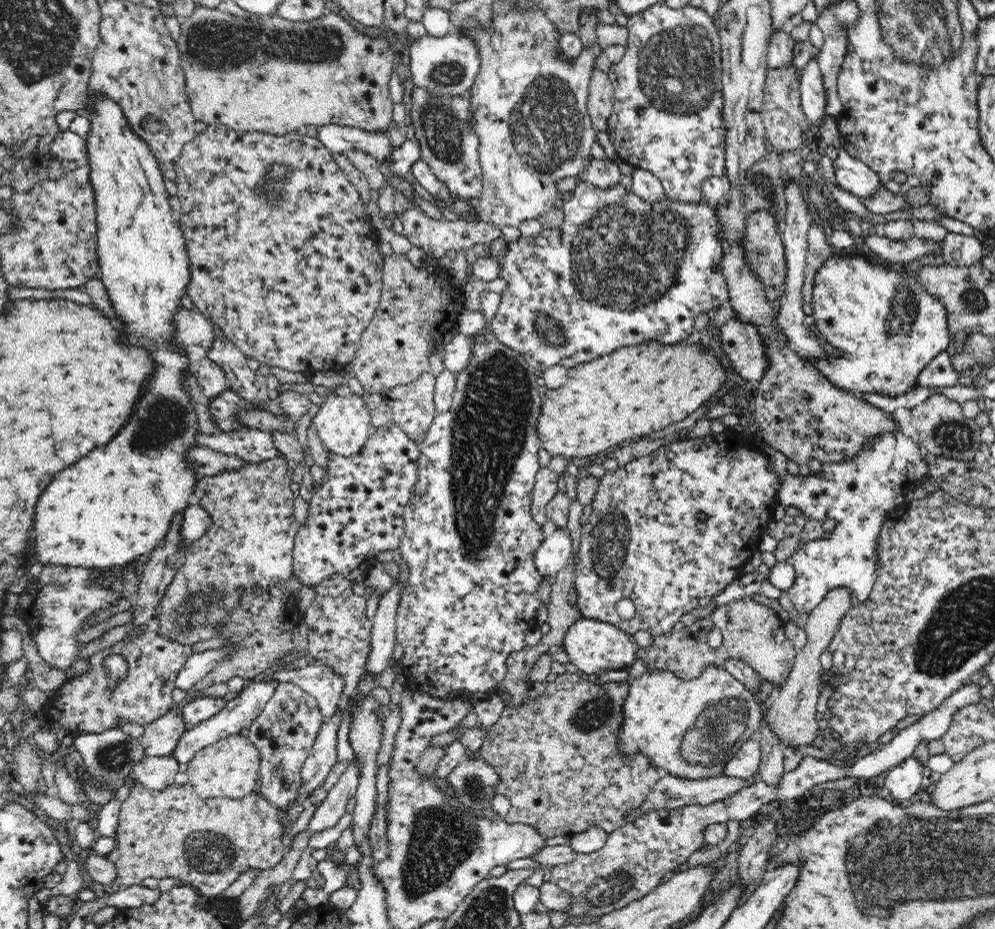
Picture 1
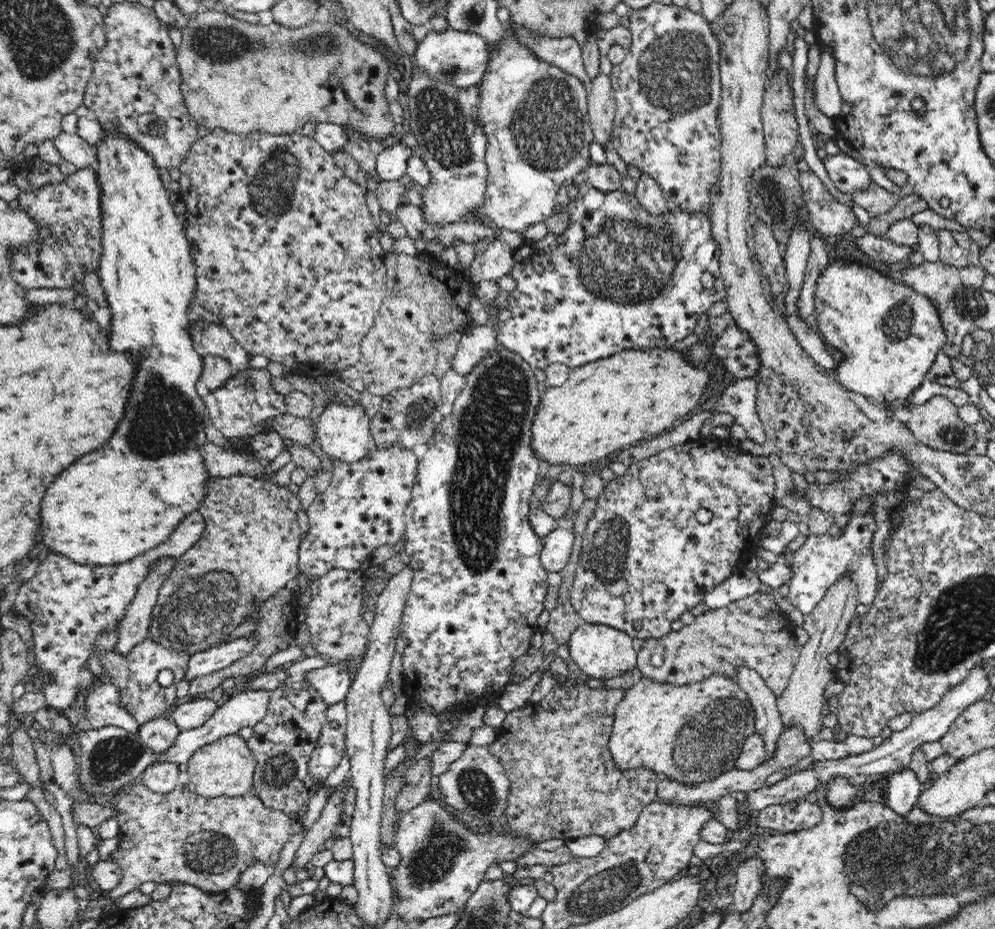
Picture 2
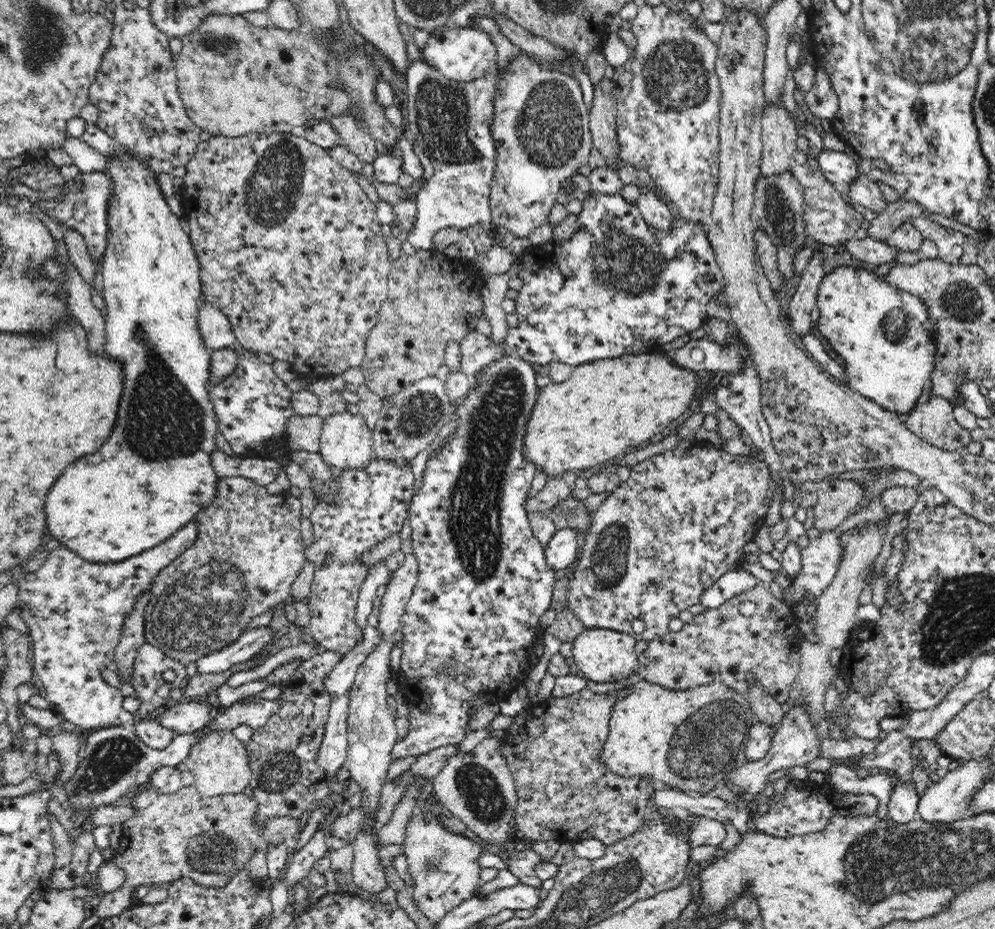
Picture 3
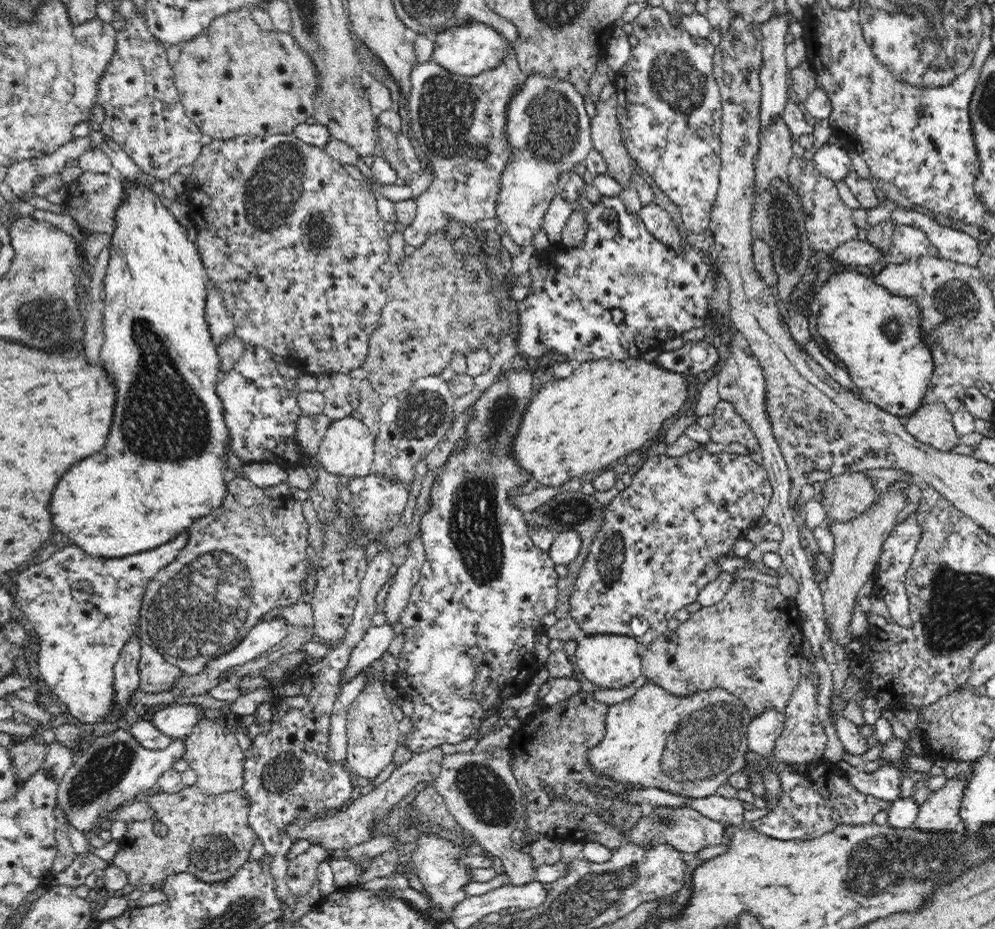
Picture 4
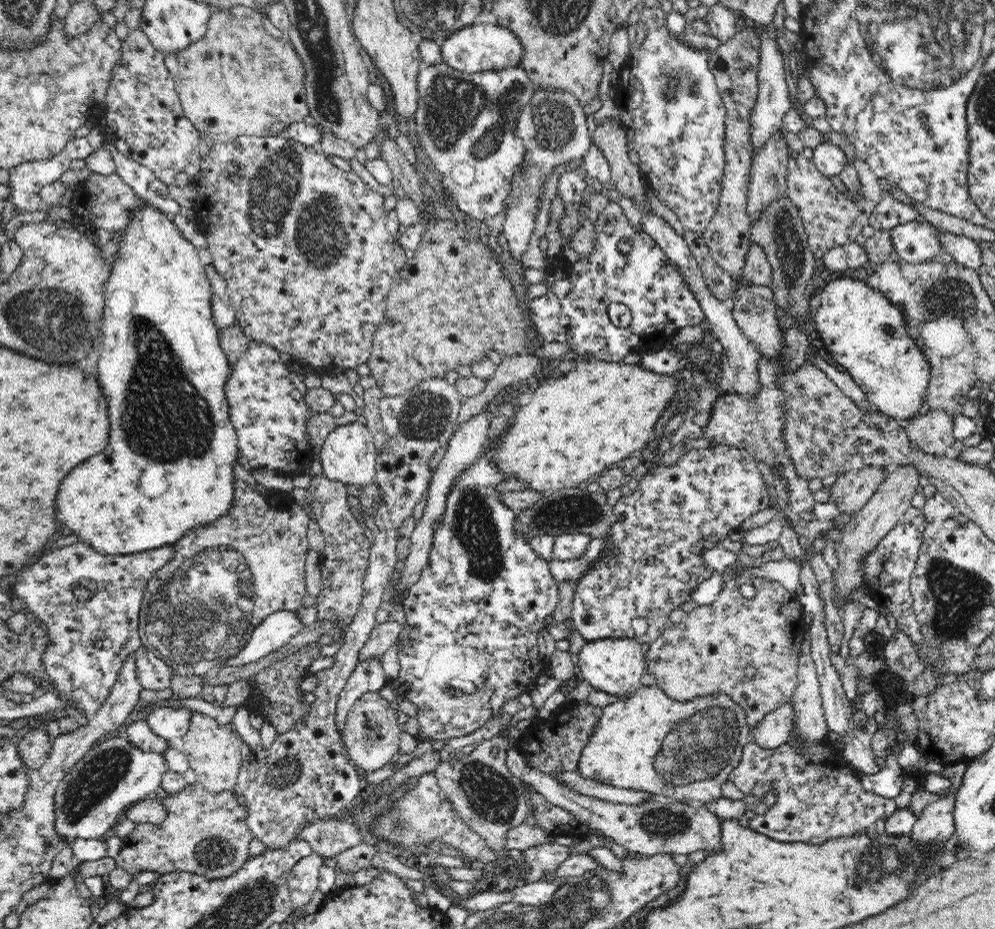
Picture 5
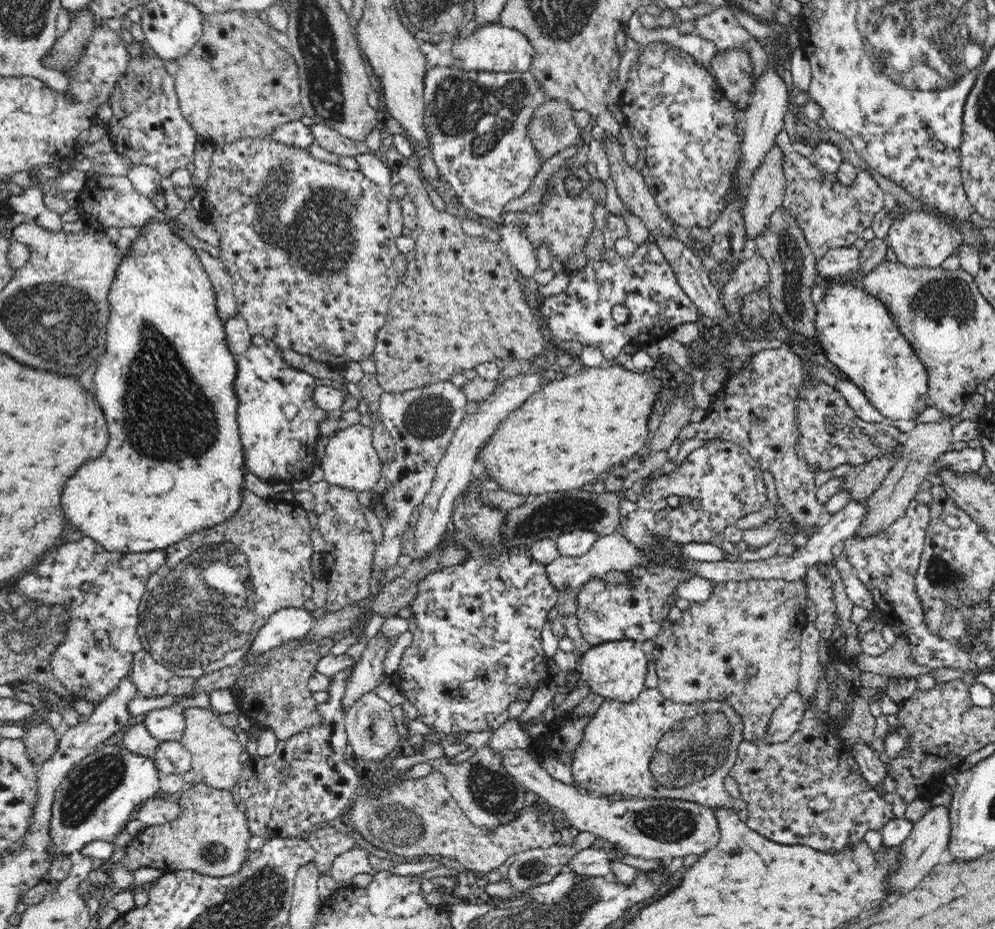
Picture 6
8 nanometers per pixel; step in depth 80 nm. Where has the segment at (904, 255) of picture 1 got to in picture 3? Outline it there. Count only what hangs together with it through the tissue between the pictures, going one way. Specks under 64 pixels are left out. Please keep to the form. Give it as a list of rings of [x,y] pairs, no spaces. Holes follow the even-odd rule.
[[[870,237],[864,239],[854,238],[846,241],[844,242],[844,247],[852,258],[876,265],[892,261],[899,252],[898,249],[891,247],[888,243],[882,243],[882,241],[874,240]]]

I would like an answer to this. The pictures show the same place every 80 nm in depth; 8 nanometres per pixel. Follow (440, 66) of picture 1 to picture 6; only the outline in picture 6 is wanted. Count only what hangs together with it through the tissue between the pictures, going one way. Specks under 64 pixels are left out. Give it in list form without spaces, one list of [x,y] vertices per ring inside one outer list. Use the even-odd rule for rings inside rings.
[[[499,23],[476,29],[452,47],[453,66],[464,70],[526,72],[533,63],[534,47],[525,34]]]

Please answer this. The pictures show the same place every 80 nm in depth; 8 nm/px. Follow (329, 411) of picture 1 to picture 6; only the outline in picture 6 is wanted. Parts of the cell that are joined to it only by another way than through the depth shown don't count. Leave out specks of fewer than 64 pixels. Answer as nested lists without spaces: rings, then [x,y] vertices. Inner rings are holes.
[[[361,423],[339,429],[329,438],[325,456],[320,460],[325,480],[330,485],[351,491],[374,491],[381,475],[381,462],[373,447],[372,429]]]

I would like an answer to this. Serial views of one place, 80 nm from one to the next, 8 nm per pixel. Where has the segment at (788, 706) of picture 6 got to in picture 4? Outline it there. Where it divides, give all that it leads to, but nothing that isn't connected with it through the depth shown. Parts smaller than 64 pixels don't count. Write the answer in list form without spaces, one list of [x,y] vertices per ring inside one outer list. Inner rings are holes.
[[[768,710],[762,716],[752,718],[746,728],[749,749],[770,755],[776,746],[776,739],[784,730],[785,717],[786,712]]]

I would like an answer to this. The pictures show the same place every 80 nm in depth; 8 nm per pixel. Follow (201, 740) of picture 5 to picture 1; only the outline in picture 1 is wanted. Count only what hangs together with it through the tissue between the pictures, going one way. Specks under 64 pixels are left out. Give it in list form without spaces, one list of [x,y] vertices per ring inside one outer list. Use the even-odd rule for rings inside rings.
[[[240,734],[222,738],[218,742],[199,750],[188,762],[189,783],[202,798],[226,797],[232,799],[252,795],[258,780],[260,751],[252,745],[248,737]]]

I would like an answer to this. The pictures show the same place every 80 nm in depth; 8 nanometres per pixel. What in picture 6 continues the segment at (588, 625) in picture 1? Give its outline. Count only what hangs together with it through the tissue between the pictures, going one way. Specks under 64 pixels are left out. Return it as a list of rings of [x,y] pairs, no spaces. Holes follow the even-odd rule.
[[[620,640],[590,647],[582,656],[578,656],[581,681],[590,686],[593,693],[605,699],[623,704],[636,702],[642,689],[646,688],[644,682],[649,662],[647,655],[642,651],[642,645],[632,640]]]

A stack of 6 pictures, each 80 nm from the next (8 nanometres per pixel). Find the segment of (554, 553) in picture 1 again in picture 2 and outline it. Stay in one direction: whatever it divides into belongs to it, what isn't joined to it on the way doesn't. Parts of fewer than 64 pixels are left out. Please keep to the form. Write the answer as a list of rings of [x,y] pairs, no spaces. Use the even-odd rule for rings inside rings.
[[[557,525],[548,536],[542,538],[543,549],[540,551],[542,567],[548,573],[560,573],[570,557],[574,548],[574,531],[570,525]]]

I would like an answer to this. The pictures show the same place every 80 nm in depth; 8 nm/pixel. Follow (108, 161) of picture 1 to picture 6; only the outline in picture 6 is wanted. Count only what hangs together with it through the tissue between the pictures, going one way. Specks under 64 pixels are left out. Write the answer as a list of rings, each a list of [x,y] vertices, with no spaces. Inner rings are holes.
[[[163,217],[146,224],[144,236],[131,242],[131,253],[120,263],[112,281],[108,300],[110,305],[110,320],[108,321],[108,348],[102,356],[102,364],[98,364],[94,378],[94,394],[96,402],[104,410],[110,440],[104,454],[96,460],[86,462],[80,470],[70,478],[62,494],[62,508],[66,518],[82,530],[86,536],[101,544],[106,550],[122,553],[145,553],[155,550],[165,550],[168,544],[176,544],[182,538],[213,527],[218,523],[231,519],[242,504],[244,490],[245,452],[240,438],[237,421],[239,402],[234,388],[238,376],[237,360],[230,352],[226,342],[225,321],[218,316],[216,293],[204,270],[202,263],[196,257],[194,248],[177,234],[174,226]]]

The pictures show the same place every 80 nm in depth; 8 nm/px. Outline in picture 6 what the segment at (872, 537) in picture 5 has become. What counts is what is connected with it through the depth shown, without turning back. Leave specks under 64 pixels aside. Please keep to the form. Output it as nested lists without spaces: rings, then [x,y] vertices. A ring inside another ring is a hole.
[[[956,416],[945,421],[928,424],[916,422],[914,428],[904,434],[902,449],[898,454],[898,460],[894,468],[868,498],[867,515],[859,524],[856,532],[859,536],[870,536],[870,534],[876,534],[876,532],[888,528],[888,525],[906,512],[906,508],[913,501],[916,492],[918,492],[918,486],[926,478],[926,475],[932,472],[932,462],[952,448],[955,441],[953,428],[960,421],[960,416]]]

